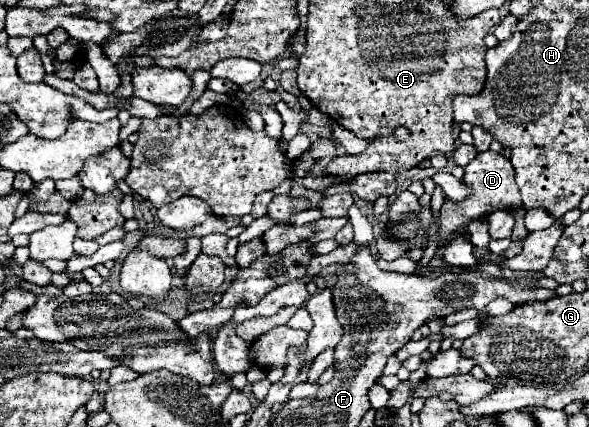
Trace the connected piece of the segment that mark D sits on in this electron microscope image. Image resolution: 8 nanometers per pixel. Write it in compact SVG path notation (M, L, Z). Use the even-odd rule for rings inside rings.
M479 152L465 168L465 176L463 176L463 184L469 188L469 196L463 198L461 202L453 202L451 198L445 198L441 210L439 210L439 218L437 218L437 234L439 234L439 242L447 244L451 238L455 238L455 234L465 234L465 226L473 220L485 218L497 210L513 210L513 208L521 208L521 196L519 196L519 188L515 184L515 170L513 164L507 156L497 154L497 152Z

